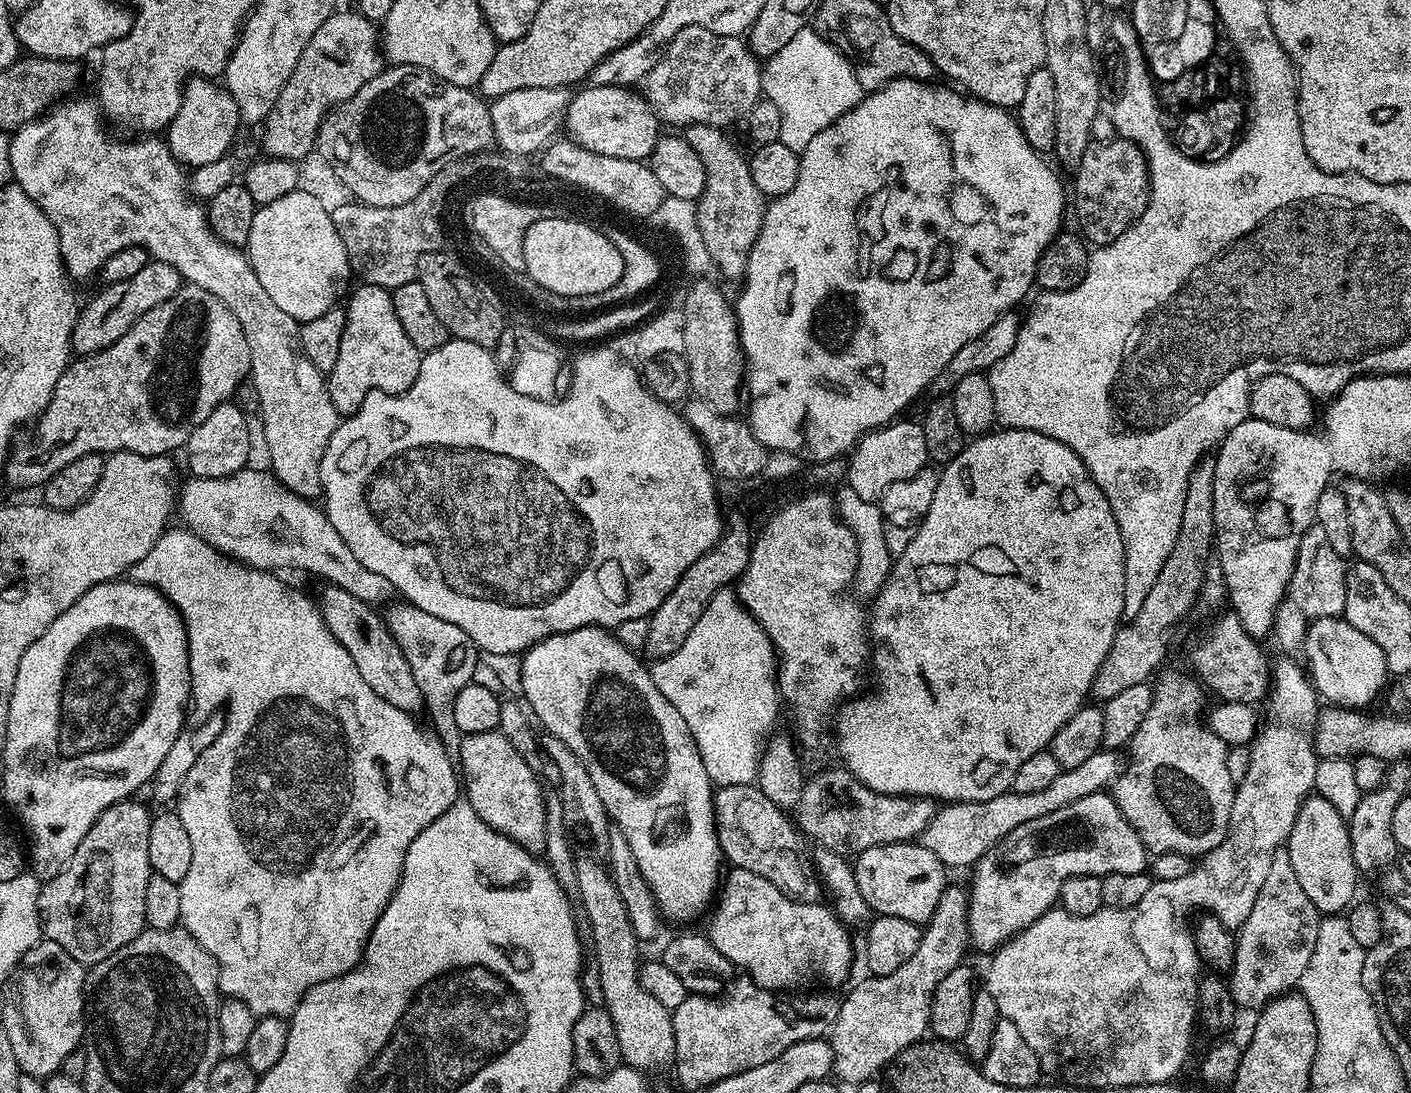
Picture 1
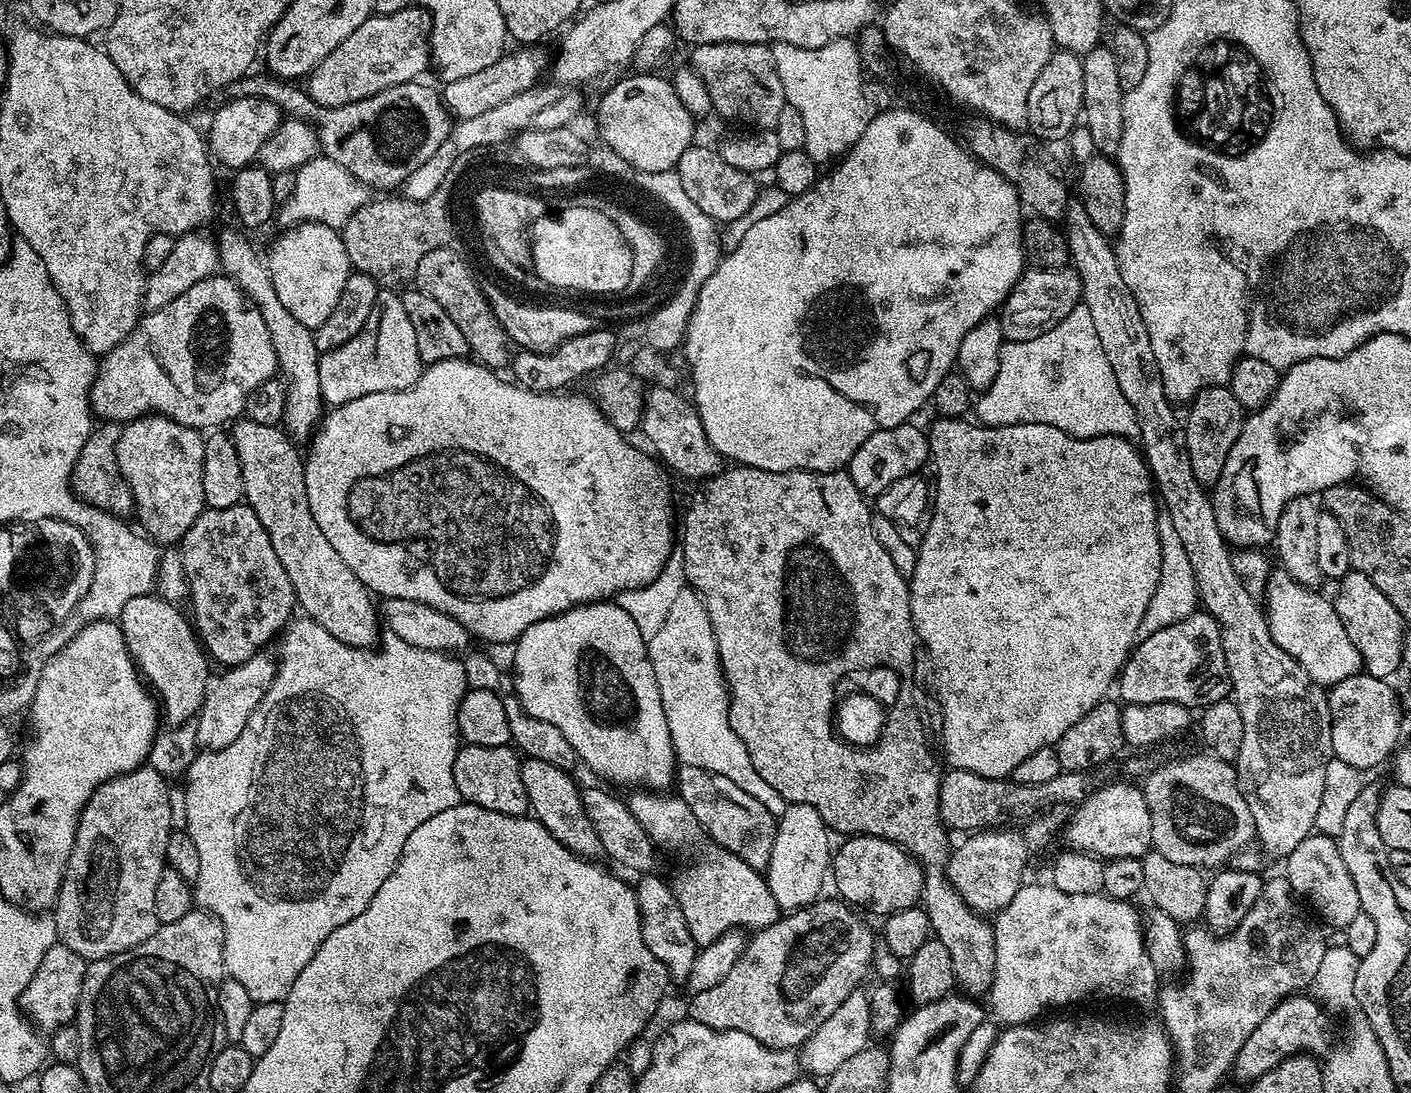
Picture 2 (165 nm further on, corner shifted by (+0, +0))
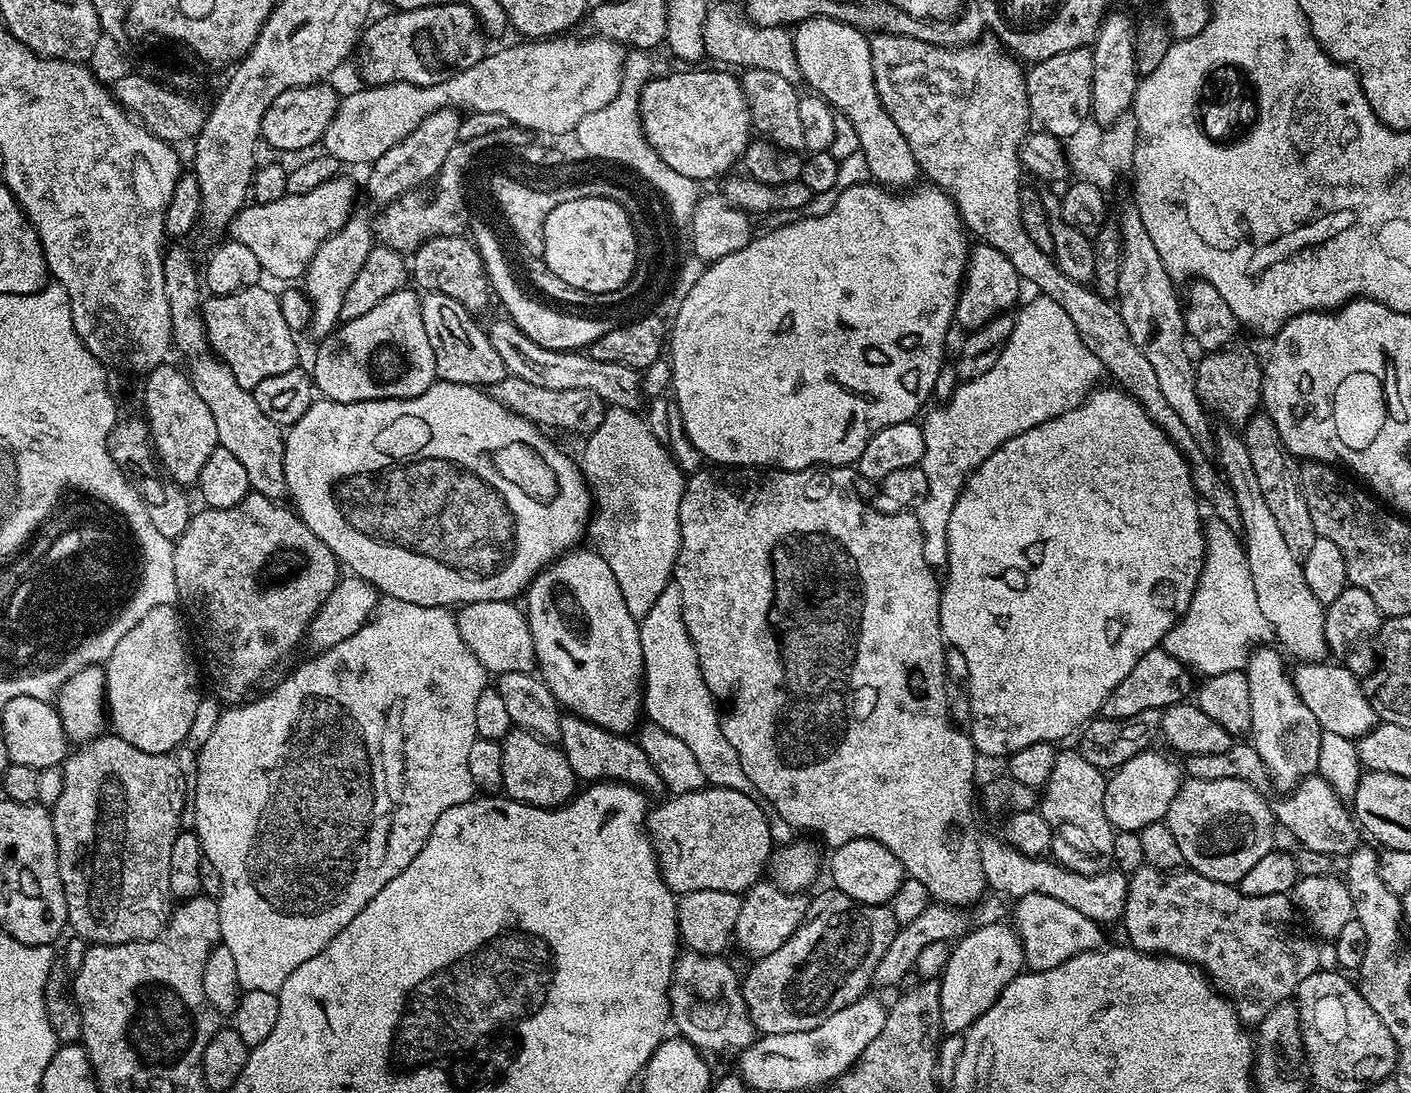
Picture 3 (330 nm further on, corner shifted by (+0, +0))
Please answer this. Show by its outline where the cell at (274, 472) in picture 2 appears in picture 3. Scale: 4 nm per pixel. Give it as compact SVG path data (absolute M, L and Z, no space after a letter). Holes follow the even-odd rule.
M184 248L170 249L160 264L160 272L164 275L164 300L168 303L166 320L170 325L171 343L175 351L177 348L184 355L183 363L192 378L194 390L198 390L198 398L202 398L202 402L210 406L210 414L214 414L219 447L230 450L230 454L242 462L251 491L277 502L283 501L288 496L284 473L285 433L279 425L262 414L252 392L238 386L238 378L234 378L230 366L226 366L212 351L202 311L202 276L199 271L196 273L191 254Z

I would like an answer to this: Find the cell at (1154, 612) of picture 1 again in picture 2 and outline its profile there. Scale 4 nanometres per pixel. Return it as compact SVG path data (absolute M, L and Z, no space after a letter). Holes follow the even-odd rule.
M1227 386L1204 388L1191 401L1188 421L1183 421L1184 445L1190 458L1190 470L1200 485L1215 486L1222 474L1222 466L1226 466L1226 458L1238 442L1238 434L1242 434L1242 426L1246 419L1246 410L1234 398L1232 389Z

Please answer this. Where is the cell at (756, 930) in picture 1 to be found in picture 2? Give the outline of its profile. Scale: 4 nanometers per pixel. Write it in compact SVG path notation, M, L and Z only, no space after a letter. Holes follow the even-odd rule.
M632 790L627 795L626 803L630 814L638 818L642 830L646 830L646 834L652 839L657 849L664 851L665 848L668 852L692 852L692 864L686 865L676 877L671 878L670 885L677 898L678 906L681 907L686 926L697 946L714 942L733 930L749 930L748 928L759 930L780 919L782 909L771 894L765 877L757 869L746 866L742 858L738 858L732 852L727 852L725 848L720 847L715 840L711 839L698 822L698 818L694 818L694 810L686 806L686 802L679 794L669 794L664 790Z

